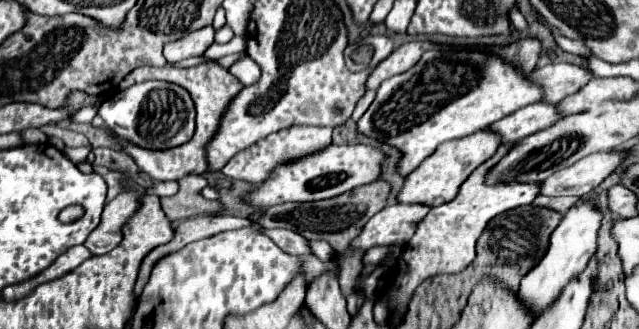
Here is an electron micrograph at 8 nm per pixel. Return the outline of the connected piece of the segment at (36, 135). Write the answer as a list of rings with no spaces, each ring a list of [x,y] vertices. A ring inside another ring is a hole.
[[[28,128],[28,130],[22,130],[20,132],[22,136],[22,144],[44,144],[48,140],[48,136],[40,130],[34,130],[34,128]]]

